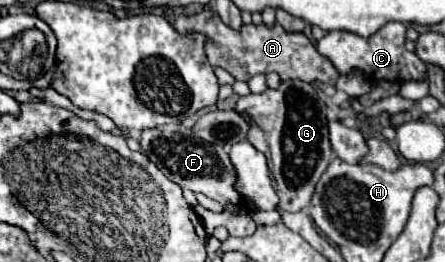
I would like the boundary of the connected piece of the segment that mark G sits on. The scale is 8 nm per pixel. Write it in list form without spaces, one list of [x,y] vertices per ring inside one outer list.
[[[300,80],[282,82],[278,90],[266,90],[264,94],[248,94],[236,102],[238,114],[252,122],[248,130],[248,142],[268,156],[274,190],[280,196],[280,212],[298,212],[310,204],[314,186],[332,160],[332,148],[328,140],[326,104],[320,102],[312,84]]]

